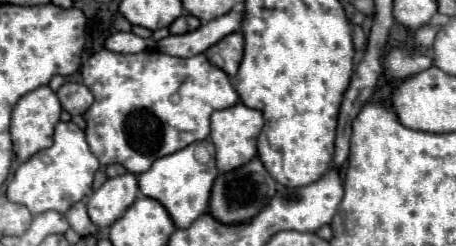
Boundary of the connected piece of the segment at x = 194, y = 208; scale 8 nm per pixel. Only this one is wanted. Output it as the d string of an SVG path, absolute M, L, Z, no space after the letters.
M201 140L201 142L193 142L193 144L185 146L183 150L177 150L169 156L155 160L147 172L137 176L137 182L139 182L141 192L149 198L163 202L163 206L167 206L171 218L175 218L175 226L183 228L207 212L209 192L211 192L215 178L217 178L215 148L209 140Z

